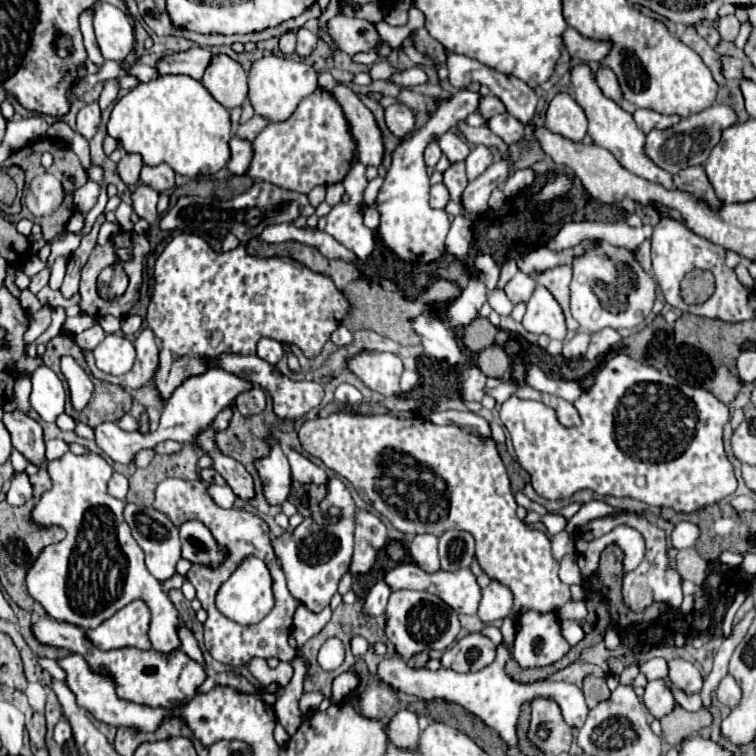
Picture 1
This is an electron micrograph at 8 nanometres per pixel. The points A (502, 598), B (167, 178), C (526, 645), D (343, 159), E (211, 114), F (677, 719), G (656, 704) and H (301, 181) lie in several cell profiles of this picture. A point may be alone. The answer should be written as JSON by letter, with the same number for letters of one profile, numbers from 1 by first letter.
{"A":1,"B":2,"C":3,"D":4,"E":5,"F":6,"G":7,"H":4}

